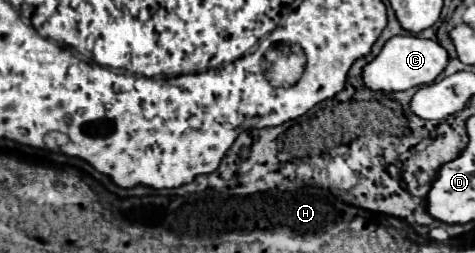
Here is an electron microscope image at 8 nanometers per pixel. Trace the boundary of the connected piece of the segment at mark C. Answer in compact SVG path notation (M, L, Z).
M394 36L390 38L382 52L364 66L362 70L362 80L364 86L368 90L374 92L396 92L396 90L408 90L408 88L416 88L416 86L426 86L432 84L442 70L446 68L448 62L448 54L446 50L434 42L434 40L426 40L426 38L418 38L418 36Z

